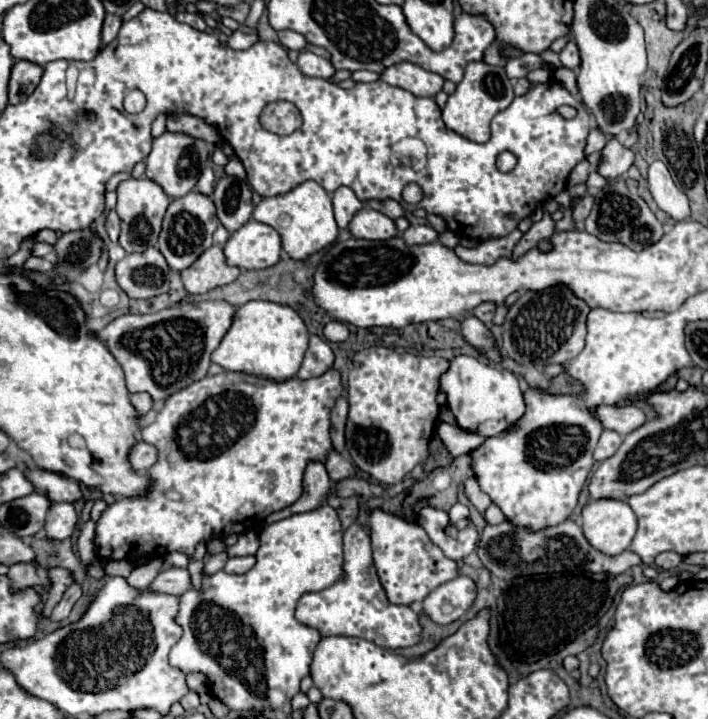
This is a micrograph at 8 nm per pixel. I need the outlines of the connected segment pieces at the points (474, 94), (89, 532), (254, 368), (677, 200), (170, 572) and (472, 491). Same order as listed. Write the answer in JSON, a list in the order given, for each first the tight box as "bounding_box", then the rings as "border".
[{"bounding_box":[443,62,513,142],"border":[[[471,62],[465,68],[463,80],[457,84],[457,90],[449,96],[443,108],[443,122],[449,130],[473,140],[473,142],[487,142],[489,140],[489,124],[491,118],[505,110],[513,100],[513,86],[505,76],[503,66],[489,66],[485,62]]]},{"bounding_box":[78,519,95,568],"border":[[[90,519],[84,524],[78,540],[78,551],[84,568],[92,564],[92,560],[95,556],[92,545],[92,539],[94,534],[95,522]]]},{"bounding_box":[211,302,307,380],"border":[[[247,302],[237,308],[231,328],[211,354],[211,360],[227,372],[245,372],[267,380],[289,380],[303,362],[307,340],[307,326],[293,308],[273,302]]]},{"bounding_box":[649,160,689,220],"border":[[[655,160],[649,166],[649,192],[653,196],[653,200],[657,202],[657,206],[667,212],[671,218],[675,220],[687,220],[689,218],[689,200],[687,196],[675,186],[667,166],[661,160]]]},{"bounding_box":[143,568,191,596],"border":[[[167,568],[167,570],[161,570],[159,576],[151,582],[151,586],[145,588],[143,592],[159,592],[159,594],[179,596],[189,588],[191,588],[191,578],[189,578],[187,570]]]},{"bounding_box":[465,478,492,512],"border":[[[471,478],[471,480],[465,482],[465,494],[475,504],[475,508],[481,510],[481,512],[485,512],[492,503],[490,497],[479,488],[479,484],[477,484],[475,478]]]}]

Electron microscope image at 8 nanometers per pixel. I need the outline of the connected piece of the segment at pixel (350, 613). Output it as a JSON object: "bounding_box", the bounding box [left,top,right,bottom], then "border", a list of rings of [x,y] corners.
{"bounding_box":[295,522,423,650],"border":[[[353,522],[343,532],[343,550],[345,578],[325,590],[303,594],[297,602],[295,618],[301,624],[319,630],[321,636],[357,636],[371,640],[387,650],[409,648],[419,644],[423,632],[419,624],[419,614],[415,614],[409,606],[391,604],[385,596],[385,590],[373,566],[369,528],[365,524]]]}

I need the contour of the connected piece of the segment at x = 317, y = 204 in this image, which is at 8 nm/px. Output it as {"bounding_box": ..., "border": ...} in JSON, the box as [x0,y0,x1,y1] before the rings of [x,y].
{"bounding_box":[251,180,337,260],"border":[[[307,180],[285,194],[261,198],[261,202],[255,206],[251,216],[253,216],[253,220],[269,224],[271,228],[275,228],[279,232],[283,250],[293,260],[303,260],[303,258],[311,256],[313,252],[319,252],[319,250],[331,246],[337,240],[337,224],[333,218],[331,196],[323,190],[323,186],[319,186],[313,180]]]}

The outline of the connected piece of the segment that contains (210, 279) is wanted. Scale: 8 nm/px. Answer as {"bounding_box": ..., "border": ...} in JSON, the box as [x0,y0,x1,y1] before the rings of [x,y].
{"bounding_box":[181,246,239,294],"border":[[[211,246],[197,258],[195,264],[181,272],[181,280],[189,294],[205,294],[217,286],[231,284],[237,276],[239,268],[225,264],[221,246]]]}

